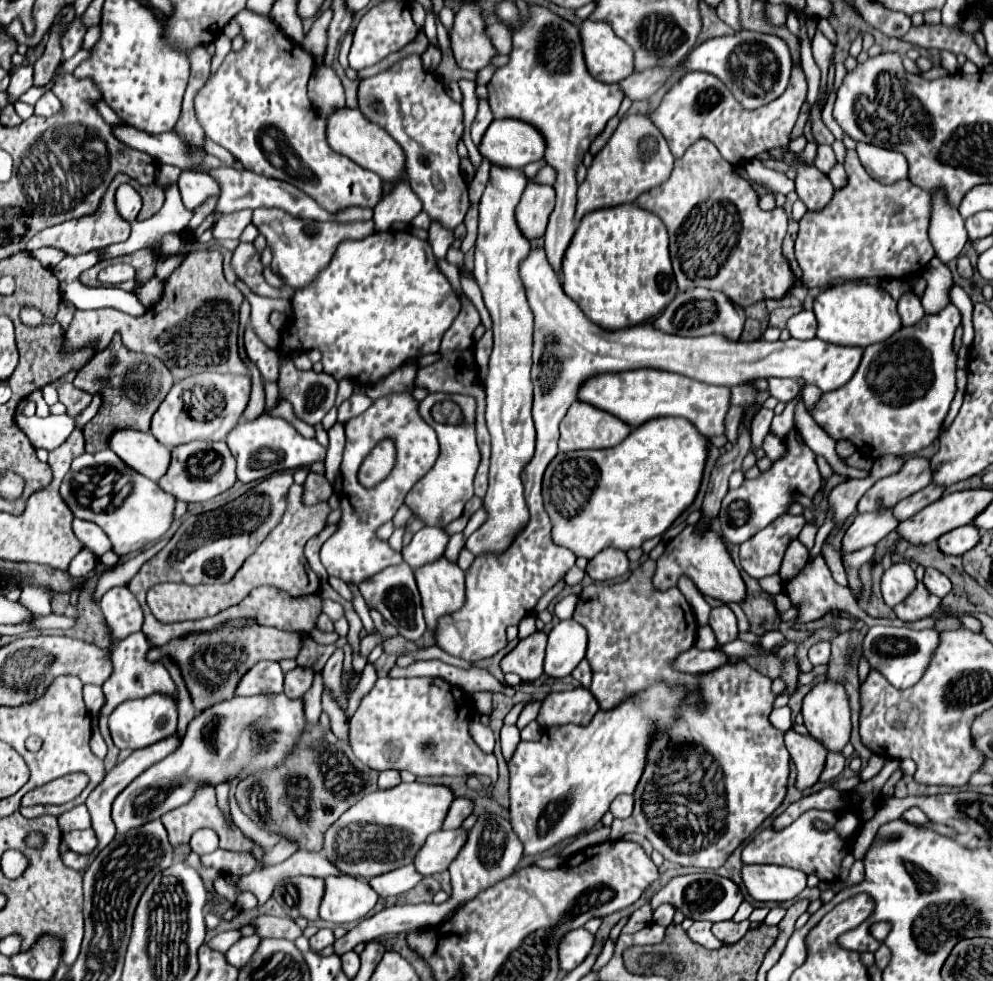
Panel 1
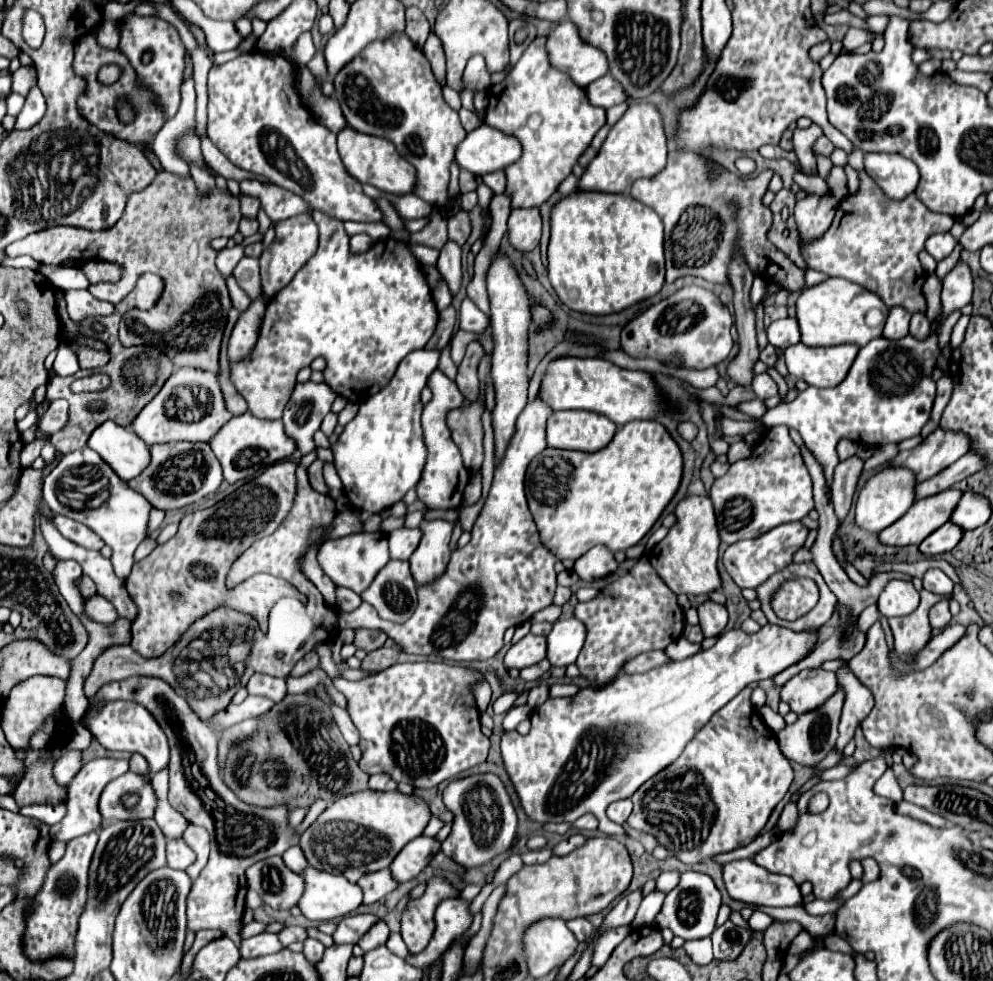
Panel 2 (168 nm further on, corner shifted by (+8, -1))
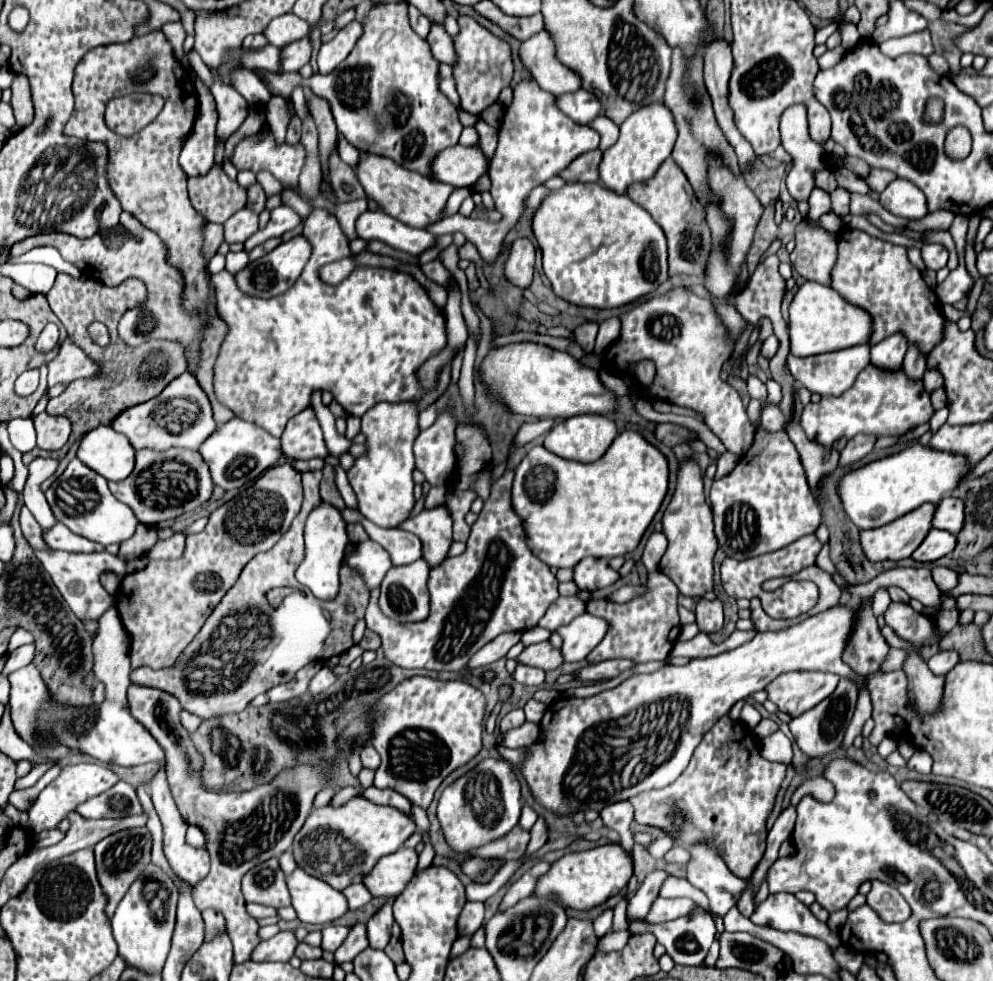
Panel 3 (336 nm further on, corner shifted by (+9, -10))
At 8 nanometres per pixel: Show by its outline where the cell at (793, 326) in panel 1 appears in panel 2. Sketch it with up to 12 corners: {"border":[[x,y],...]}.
{"border":[[795,318],[775,320],[767,338],[777,348],[801,340]]}

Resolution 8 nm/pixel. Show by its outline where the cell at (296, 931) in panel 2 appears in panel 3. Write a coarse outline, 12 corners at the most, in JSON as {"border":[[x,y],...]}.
{"border":[[300,943],[296,957],[320,959],[322,949]]}

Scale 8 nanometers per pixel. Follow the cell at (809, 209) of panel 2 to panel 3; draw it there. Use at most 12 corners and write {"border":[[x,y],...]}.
{"border":[[796,227],[790,261],[804,279],[830,287],[836,241]]}

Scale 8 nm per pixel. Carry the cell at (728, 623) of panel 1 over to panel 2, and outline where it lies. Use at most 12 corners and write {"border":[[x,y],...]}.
{"border":[[711,600],[699,608],[705,636],[719,636],[727,626],[727,608]]}

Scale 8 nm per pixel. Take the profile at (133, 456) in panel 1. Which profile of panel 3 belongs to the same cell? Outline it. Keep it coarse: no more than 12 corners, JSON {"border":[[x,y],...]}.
{"border":[[108,425],[76,457],[108,481],[134,469],[134,447]]}

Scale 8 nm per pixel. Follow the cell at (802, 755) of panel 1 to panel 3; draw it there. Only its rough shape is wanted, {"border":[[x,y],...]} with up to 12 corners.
{"border":[[858,683],[794,717],[790,731],[808,757],[832,753],[852,721]]}

